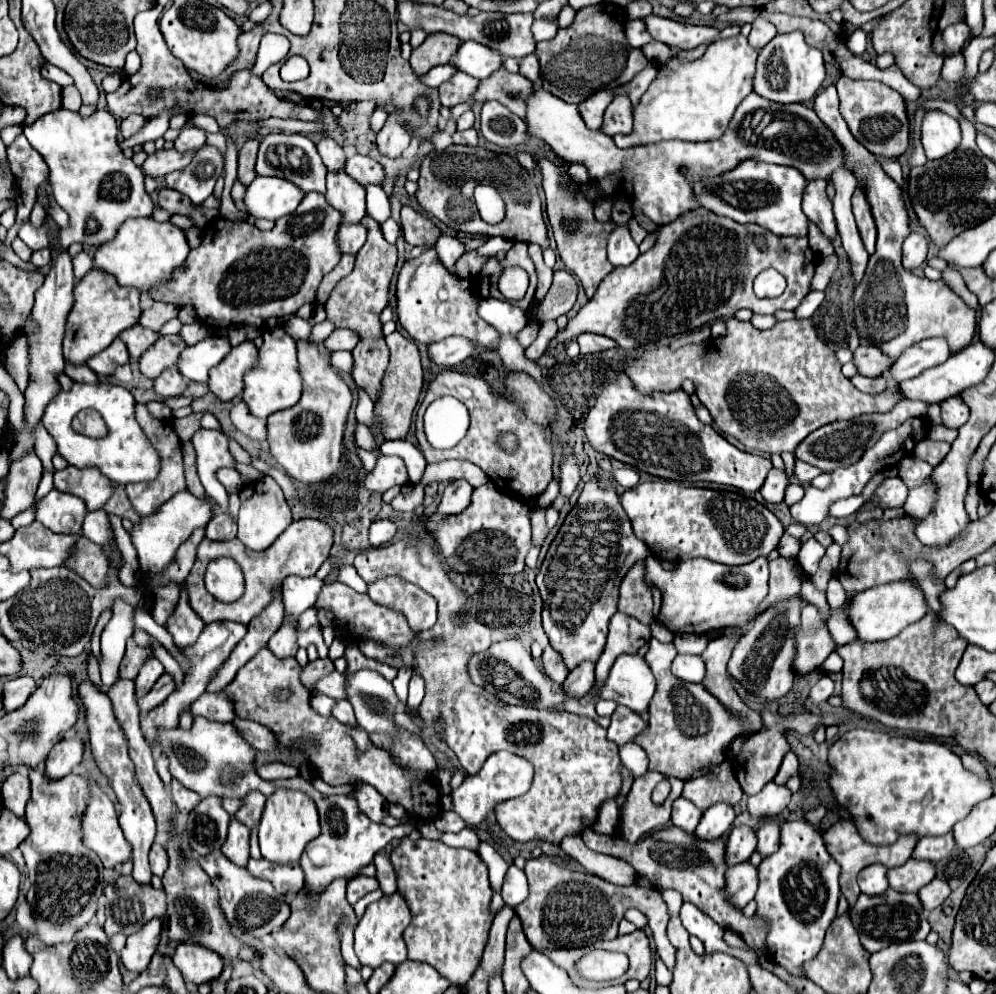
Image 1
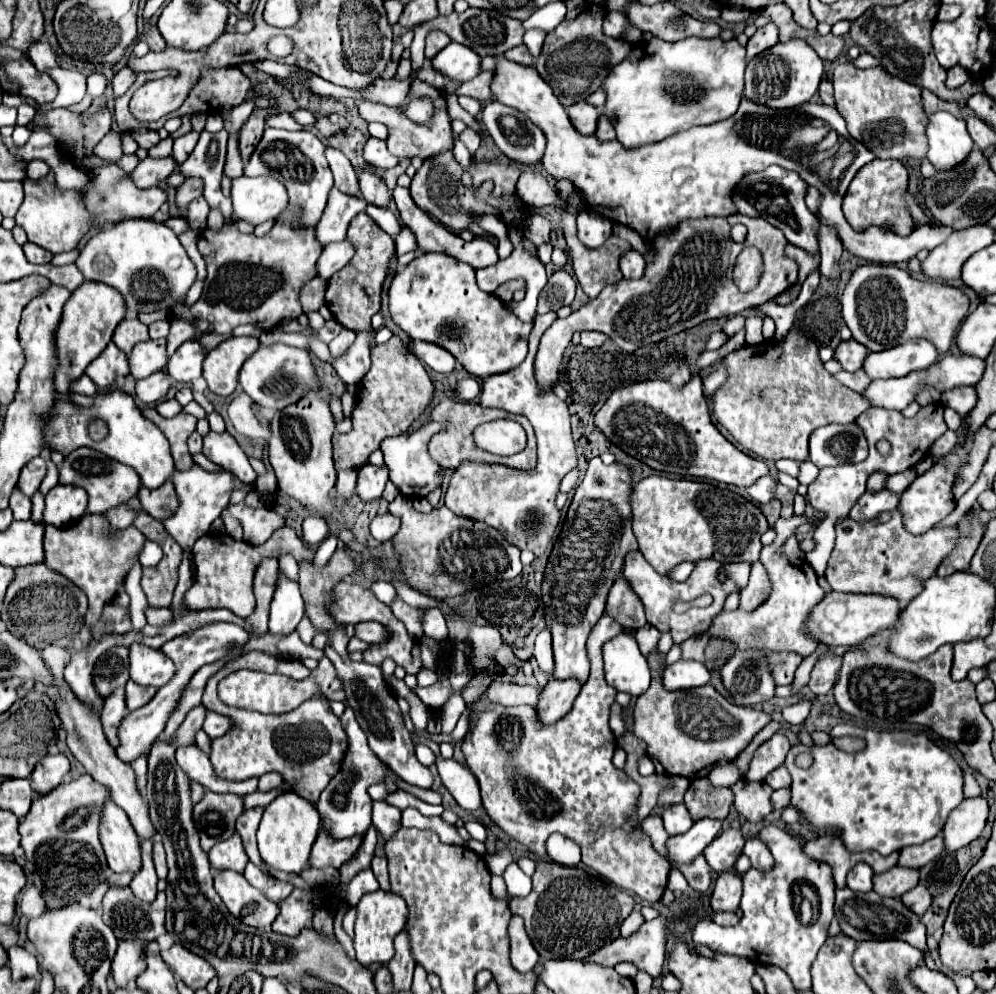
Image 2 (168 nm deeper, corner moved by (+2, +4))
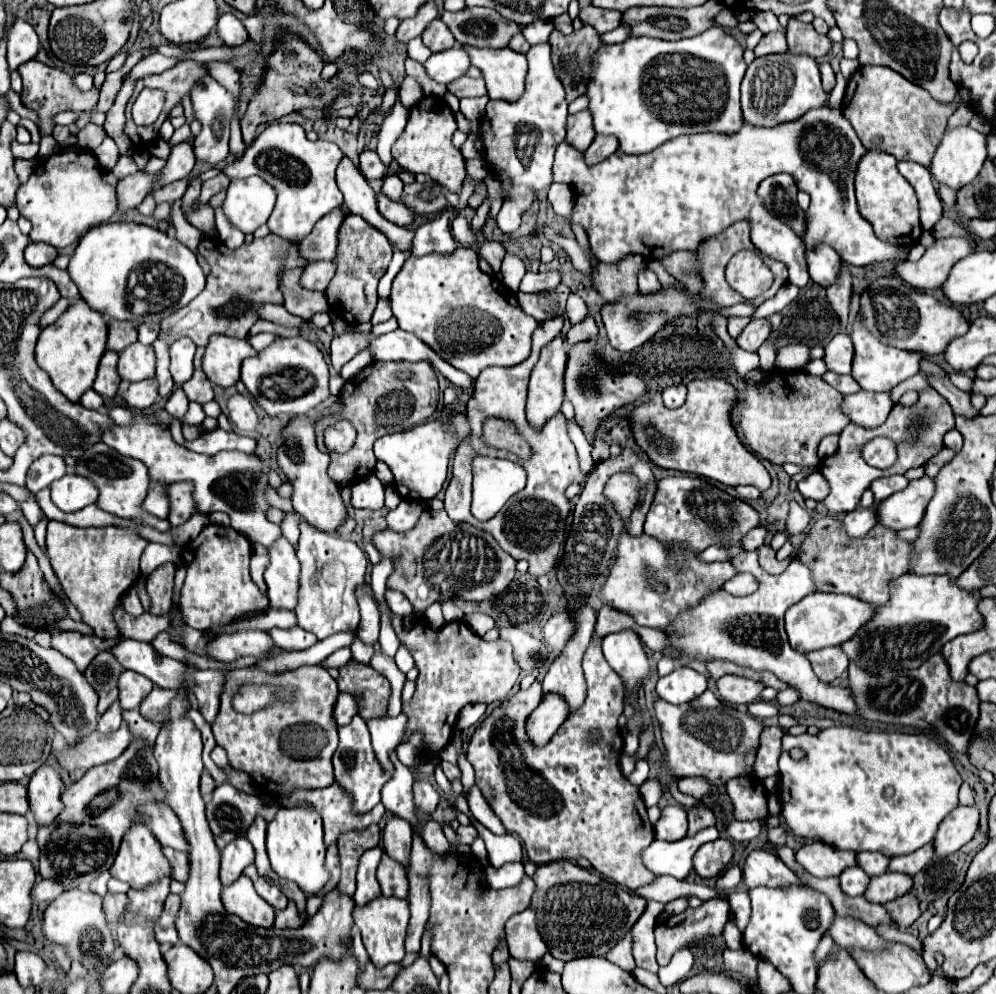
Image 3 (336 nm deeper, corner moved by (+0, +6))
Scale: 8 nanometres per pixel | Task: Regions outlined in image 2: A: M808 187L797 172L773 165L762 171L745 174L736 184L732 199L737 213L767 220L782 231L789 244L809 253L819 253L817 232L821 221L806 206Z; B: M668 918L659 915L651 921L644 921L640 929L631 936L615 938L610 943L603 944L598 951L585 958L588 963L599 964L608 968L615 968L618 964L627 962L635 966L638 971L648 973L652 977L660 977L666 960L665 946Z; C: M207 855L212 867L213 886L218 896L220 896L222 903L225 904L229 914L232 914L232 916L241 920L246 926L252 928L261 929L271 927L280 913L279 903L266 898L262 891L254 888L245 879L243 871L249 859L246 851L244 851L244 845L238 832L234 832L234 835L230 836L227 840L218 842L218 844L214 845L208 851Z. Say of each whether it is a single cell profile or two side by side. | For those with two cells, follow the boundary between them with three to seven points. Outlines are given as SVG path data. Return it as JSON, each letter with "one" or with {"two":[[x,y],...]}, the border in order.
{"A":"one","B":"one","C":{"two":[[212,869],[227,868],[242,873]]}}

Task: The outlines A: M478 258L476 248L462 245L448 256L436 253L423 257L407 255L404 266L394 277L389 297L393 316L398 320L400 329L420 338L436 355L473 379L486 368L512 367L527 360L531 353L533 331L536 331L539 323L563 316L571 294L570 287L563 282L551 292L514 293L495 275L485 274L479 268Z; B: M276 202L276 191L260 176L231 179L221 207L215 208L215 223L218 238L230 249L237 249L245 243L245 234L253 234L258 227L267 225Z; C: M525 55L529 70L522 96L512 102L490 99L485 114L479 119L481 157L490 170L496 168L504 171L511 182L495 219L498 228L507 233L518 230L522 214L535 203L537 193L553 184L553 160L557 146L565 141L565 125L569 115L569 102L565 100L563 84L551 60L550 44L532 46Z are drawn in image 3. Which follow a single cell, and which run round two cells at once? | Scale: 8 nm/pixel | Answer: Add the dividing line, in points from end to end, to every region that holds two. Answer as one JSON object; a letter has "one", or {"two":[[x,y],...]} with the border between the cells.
{"A":{"two":[[516,293],[516,301],[520,308],[538,323]]},"B":{"two":[[221,207],[226,220],[244,234]]},"C":"one"}

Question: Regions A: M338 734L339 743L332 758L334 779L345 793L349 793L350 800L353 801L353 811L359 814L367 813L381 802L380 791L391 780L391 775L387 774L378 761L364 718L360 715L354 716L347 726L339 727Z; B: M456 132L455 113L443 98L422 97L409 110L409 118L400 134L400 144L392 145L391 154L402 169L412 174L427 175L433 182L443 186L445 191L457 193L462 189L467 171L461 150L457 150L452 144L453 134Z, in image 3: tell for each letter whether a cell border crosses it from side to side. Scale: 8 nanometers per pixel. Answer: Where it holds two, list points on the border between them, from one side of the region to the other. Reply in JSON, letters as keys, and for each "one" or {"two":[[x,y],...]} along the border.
{"A":"one","B":"one"}

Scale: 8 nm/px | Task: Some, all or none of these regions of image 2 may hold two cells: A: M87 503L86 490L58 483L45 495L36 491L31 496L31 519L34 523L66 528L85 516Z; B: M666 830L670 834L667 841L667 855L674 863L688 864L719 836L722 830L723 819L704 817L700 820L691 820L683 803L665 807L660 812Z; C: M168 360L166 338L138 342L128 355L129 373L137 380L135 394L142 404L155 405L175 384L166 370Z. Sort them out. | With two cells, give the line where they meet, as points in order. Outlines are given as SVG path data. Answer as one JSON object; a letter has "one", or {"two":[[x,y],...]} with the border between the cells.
{"A":{"two":[[45,495],[42,513],[43,522]]},"B":{"two":[[694,821],[686,831],[670,837]]},"C":{"two":[[165,370],[159,369],[137,381]]}}

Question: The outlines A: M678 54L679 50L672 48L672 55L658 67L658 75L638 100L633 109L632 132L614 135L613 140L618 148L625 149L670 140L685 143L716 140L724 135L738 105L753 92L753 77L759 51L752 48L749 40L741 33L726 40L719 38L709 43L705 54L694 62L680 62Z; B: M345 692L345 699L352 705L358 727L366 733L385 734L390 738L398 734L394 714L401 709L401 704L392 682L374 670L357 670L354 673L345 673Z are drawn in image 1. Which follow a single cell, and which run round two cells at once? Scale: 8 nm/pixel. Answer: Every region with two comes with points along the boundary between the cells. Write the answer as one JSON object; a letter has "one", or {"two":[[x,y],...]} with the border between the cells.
{"A":"one","B":"one"}

